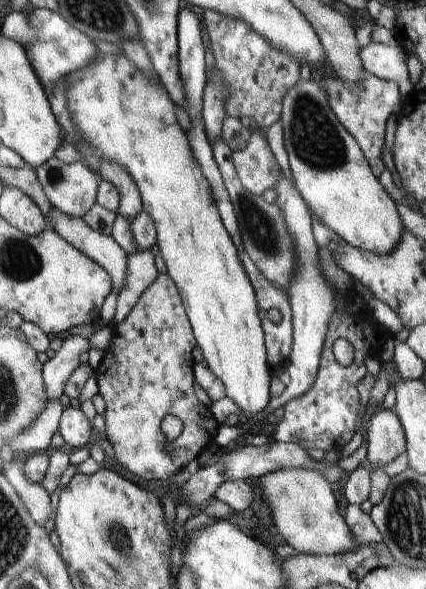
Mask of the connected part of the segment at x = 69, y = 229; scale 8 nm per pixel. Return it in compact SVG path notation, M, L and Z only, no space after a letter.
M54 206L46 219L48 226L56 230L67 243L97 261L109 273L113 290L121 291L121 287L125 287L128 254L112 236L91 229L82 218L69 217Z

